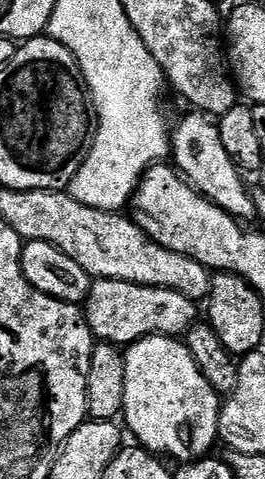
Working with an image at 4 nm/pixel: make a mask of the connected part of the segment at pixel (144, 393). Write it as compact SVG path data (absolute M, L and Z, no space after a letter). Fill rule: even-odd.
M147 336L127 345L123 354L126 398L122 420L136 435L135 443L169 461L191 462L207 457L218 444L222 400L198 370L187 343L171 336Z

